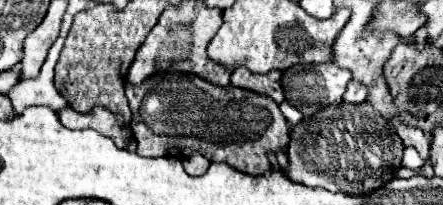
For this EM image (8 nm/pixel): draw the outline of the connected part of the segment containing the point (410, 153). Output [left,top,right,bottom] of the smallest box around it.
[404,148,426,170]

